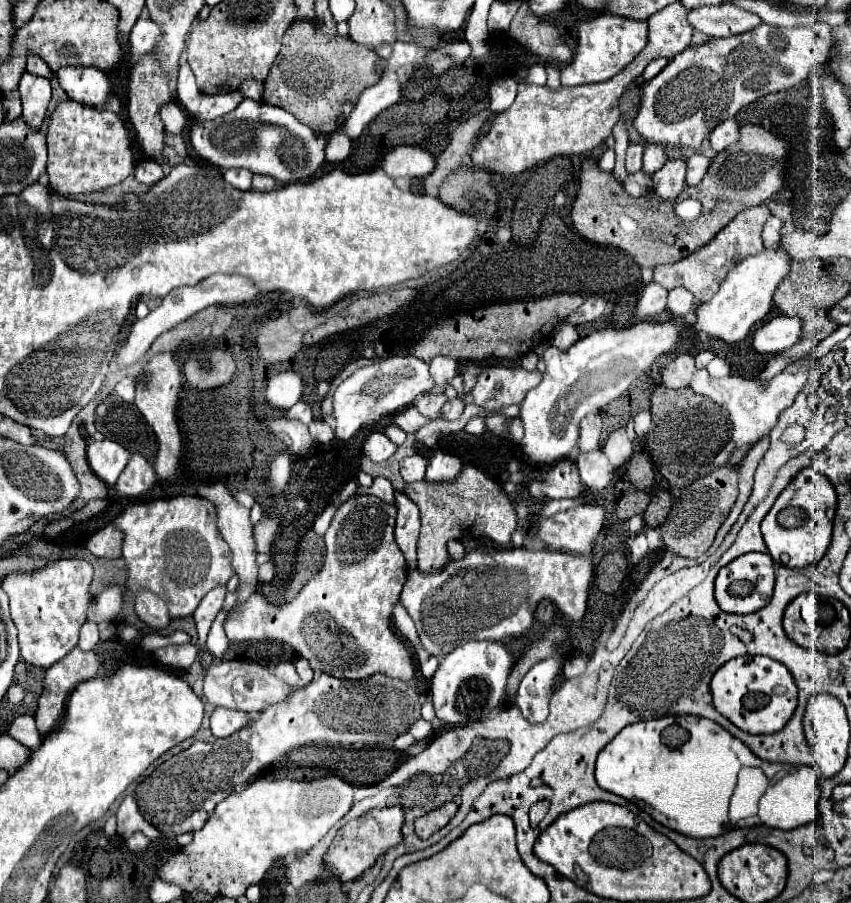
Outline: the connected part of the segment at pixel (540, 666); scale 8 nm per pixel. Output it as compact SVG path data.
M551 657L551 659L543 659L535 663L529 669L529 673L523 677L515 703L529 721L541 723L547 719L549 699L551 699L555 679L559 677L561 669L563 669L561 659Z

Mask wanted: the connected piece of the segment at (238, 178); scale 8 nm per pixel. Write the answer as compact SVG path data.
M229 169L229 171L225 171L223 177L231 187L235 187L239 191L249 191L251 189L253 173L247 171L247 169Z

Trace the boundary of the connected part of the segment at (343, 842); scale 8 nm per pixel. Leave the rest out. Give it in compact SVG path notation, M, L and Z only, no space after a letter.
M377 807L377 809L367 811L365 815L349 821L347 825L343 825L337 831L329 851L323 855L325 869L333 877L337 877L341 883L355 881L377 861L379 855L383 855L391 847L397 847L403 841L401 825L403 825L403 809L401 807L383 807L383 809Z

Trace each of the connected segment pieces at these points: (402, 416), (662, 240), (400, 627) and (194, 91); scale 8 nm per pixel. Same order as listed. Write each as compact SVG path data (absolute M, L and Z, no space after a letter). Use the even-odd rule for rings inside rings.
M413 405L407 407L405 411L399 411L393 421L395 421L395 425L399 425L405 433L415 433L419 427L423 427L423 425L427 423L427 419L421 417L419 411L417 411Z
M743 125L739 141L717 153L699 185L685 187L675 201L661 201L653 189L641 197L631 197L613 173L603 173L597 163L583 161L579 173L579 195L573 205L573 225L585 239L597 245L623 249L639 267L657 267L675 263L689 253L707 245L737 213L747 207L766 205L774 200L783 187L787 145L777 135L757 125ZM693 197L701 203L701 215L693 221L681 221L675 215L675 203Z
M399 603L393 611L393 623L397 627L397 631L415 647L415 651L423 651L421 647L421 641L419 641L419 635L415 631L415 625L413 625L413 619L409 617L409 613L403 609L403 605Z
M187 63L179 67L179 91L177 93L179 93L177 97L183 109L201 121L227 115L243 101L243 95L239 91L216 94L205 94L199 91L195 83L195 75Z

